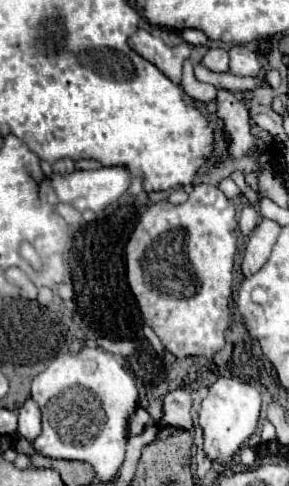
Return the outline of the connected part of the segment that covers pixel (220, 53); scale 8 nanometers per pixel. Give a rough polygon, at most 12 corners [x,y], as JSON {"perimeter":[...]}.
{"perimeter":[[209,48],[203,66],[213,72],[229,70],[229,52]]}

